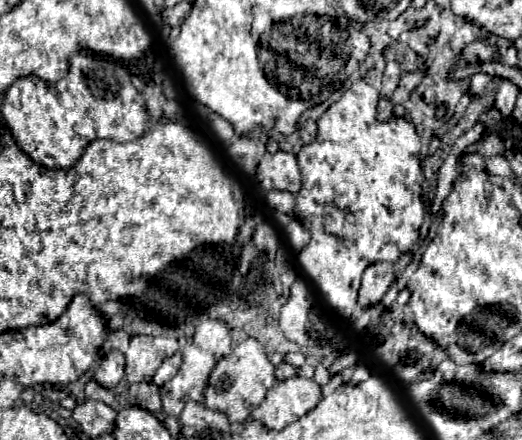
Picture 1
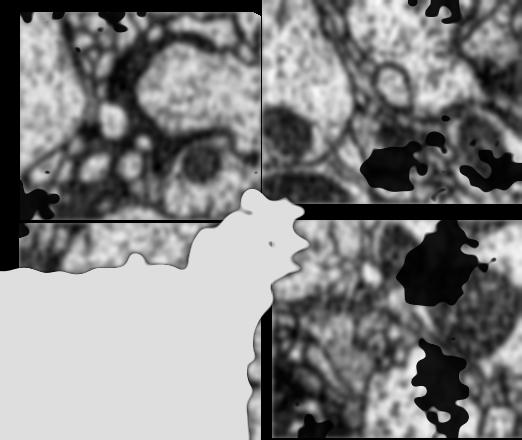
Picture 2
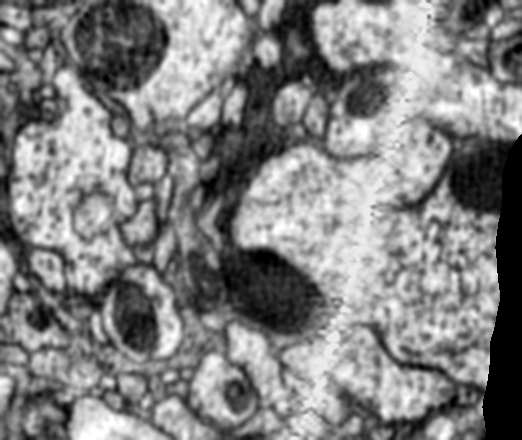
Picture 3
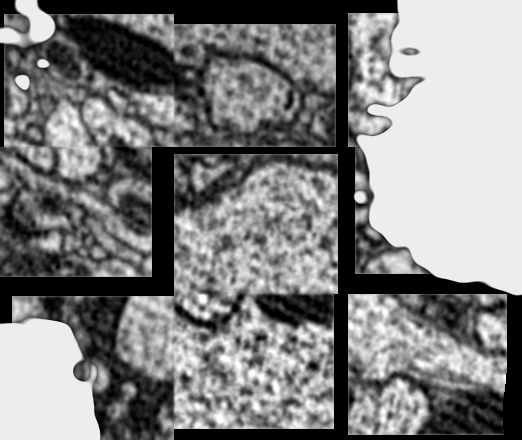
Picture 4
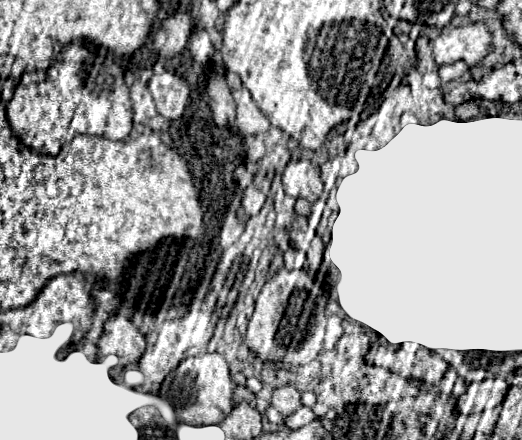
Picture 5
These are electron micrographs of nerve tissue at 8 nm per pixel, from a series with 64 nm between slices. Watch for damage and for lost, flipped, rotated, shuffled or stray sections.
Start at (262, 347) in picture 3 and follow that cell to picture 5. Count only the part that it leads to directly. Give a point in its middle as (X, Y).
(187, 337)

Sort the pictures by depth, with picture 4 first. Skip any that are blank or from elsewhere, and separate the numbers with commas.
4, 2, 1, 3, 5

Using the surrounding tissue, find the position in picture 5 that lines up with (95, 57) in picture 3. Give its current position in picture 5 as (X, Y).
(370, 76)

